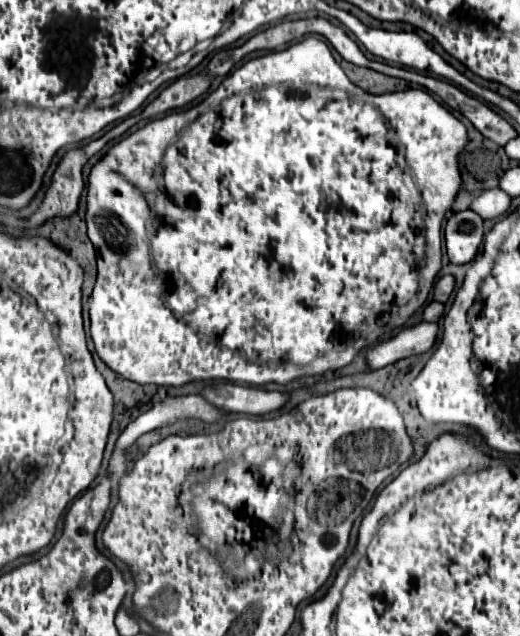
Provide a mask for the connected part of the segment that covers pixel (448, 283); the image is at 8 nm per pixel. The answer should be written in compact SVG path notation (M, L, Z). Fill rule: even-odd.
M443 276L443 278L439 278L439 282L435 284L435 290L433 290L433 300L445 304L445 302L449 300L453 288L455 288L455 278L453 278L453 276Z

